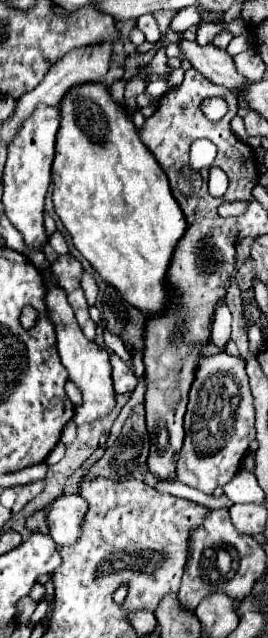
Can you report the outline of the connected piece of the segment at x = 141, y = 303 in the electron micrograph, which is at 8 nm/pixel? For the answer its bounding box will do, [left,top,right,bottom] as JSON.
[52,82,186,316]

